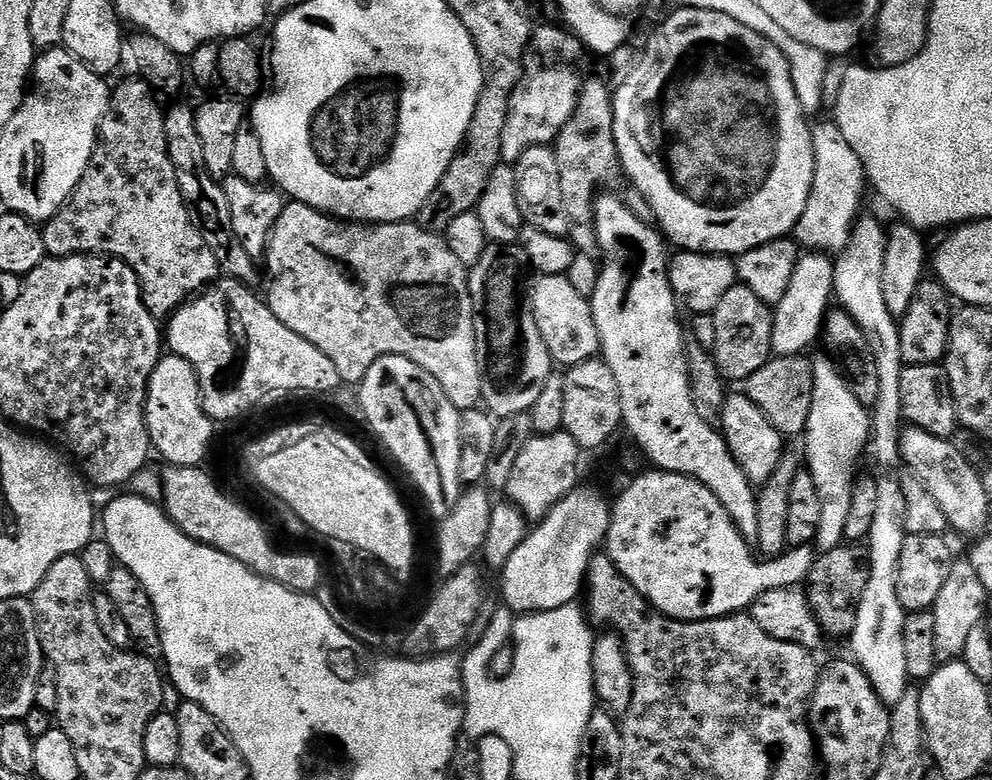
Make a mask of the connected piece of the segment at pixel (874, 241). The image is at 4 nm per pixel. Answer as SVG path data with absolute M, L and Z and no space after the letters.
M867 214L861 215L856 221L855 227L852 229L852 237L850 242L846 245L843 252L839 253L835 257L834 263L836 270L834 272L834 296L837 301L841 300L843 311L849 312L854 318L854 322L858 322L858 326L865 334L868 335L868 339L872 346L872 354L876 357L876 369L878 370L878 402L875 408L871 409L871 436L868 439L868 444L866 447L867 455L872 455L874 459L880 464L885 464L886 467L892 468L895 464L899 465L901 463L900 459L900 437L902 435L902 421L904 420L904 415L900 409L900 403L902 402L902 394L900 393L900 375L902 370L906 366L904 361L900 358L900 326L897 317L892 315L890 306L886 304L886 294L884 293L884 267L886 266L886 246L888 245L888 234L885 225L880 225L878 221L872 216L867 216Z

